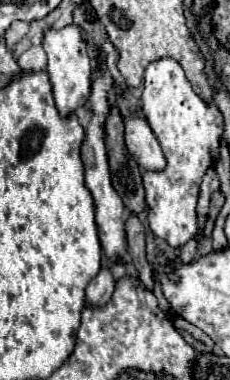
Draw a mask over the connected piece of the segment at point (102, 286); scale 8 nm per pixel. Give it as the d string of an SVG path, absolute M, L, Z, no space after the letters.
M108 268L100 270L96 274L96 278L86 286L86 300L90 304L106 304L110 298L112 298L112 292L114 292L114 278L110 274Z

